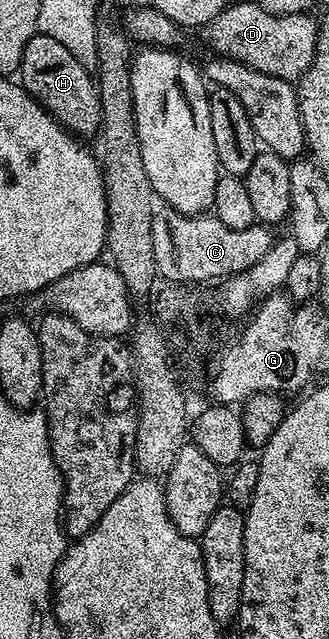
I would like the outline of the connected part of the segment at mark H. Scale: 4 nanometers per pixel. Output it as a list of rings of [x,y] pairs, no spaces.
[[[36,32],[25,47],[17,73],[29,96],[34,97],[68,133],[80,139],[94,138],[98,134],[103,123],[99,86],[92,70],[85,68],[73,51],[57,43],[57,39],[49,39],[49,35]]]

